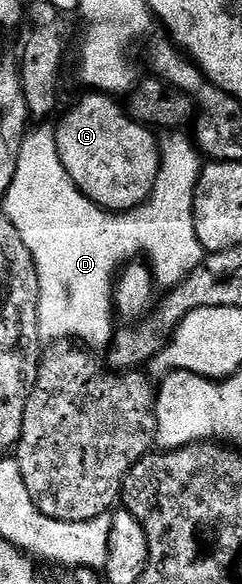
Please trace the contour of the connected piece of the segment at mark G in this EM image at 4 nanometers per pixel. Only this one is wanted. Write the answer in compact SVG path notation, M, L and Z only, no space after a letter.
M96 90L90 91L69 113L62 124L56 125L57 153L75 186L93 204L98 204L106 212L120 214L148 201L161 169L161 145L154 129L129 119L124 107L116 104L114 97Z

